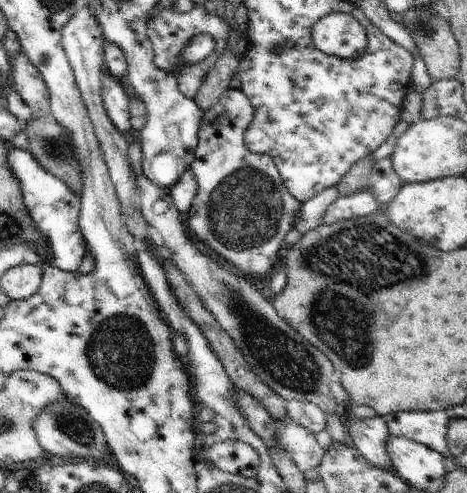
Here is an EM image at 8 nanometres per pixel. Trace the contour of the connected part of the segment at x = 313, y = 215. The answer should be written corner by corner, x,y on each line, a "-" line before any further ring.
337,185
324,189
320,194
313,196
303,203
300,218
296,221
295,229
303,235
315,229
323,222
328,207
339,197

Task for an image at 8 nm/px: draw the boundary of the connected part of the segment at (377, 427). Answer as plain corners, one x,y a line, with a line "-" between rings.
376,416
370,420
356,419
356,422
350,427
349,433
355,447
373,467
390,471
398,476
387,449
391,436
383,417

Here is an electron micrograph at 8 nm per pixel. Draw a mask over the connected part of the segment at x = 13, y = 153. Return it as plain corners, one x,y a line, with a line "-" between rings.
9,147
7,163
12,174
21,184
24,204
30,218
40,231
42,238
52,248
54,261
51,263
60,270
76,273
82,259
89,252
86,240
79,227
81,200
65,182
44,170
40,163
29,153
28,149

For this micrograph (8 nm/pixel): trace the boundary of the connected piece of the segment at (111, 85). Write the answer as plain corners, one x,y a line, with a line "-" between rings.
105,70
102,85
103,105
106,109
106,114
110,117
112,124
118,129
118,132
121,132
124,138
130,141
130,137
126,137
126,134
132,130
129,121
129,98
116,80

